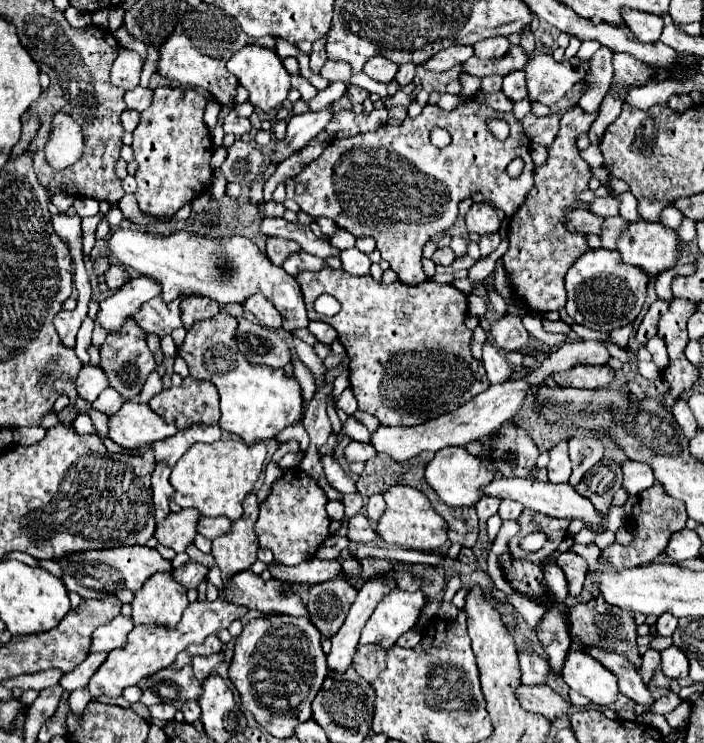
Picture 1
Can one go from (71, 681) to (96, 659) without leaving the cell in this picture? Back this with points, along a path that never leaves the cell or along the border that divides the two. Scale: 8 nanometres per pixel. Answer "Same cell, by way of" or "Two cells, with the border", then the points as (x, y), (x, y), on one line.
Same cell, by way of (85, 673)

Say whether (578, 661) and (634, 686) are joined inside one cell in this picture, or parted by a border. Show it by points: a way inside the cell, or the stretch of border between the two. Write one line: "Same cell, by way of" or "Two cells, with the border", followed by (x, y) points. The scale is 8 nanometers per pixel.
Two cells, with the border (585, 651), (601, 662), (605, 668), (612, 670), (613, 674), (617, 675), (620, 693)

